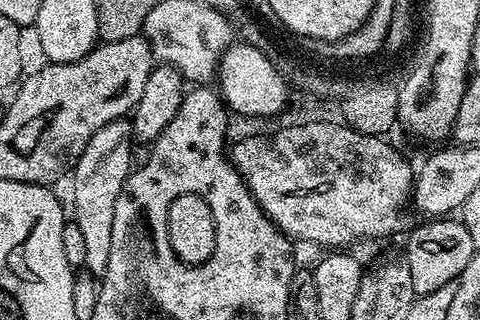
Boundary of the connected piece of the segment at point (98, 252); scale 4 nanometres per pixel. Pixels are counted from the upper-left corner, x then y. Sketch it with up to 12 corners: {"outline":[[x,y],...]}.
{"outline":[[131,119],[111,120],[72,169],[83,267],[103,277],[114,202],[134,167]]}

